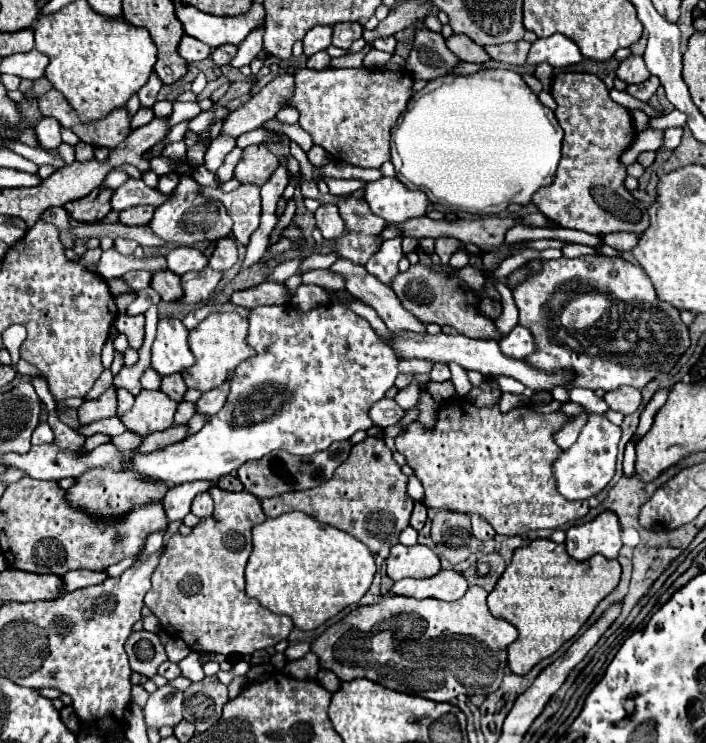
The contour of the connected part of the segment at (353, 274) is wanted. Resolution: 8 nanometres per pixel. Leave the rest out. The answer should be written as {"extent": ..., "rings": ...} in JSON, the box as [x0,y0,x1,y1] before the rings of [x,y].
{"extent":[330,260,426,336],"rings":[[[336,260],[330,270],[346,276],[346,290],[364,304],[372,306],[394,334],[400,336],[404,330],[426,334],[426,326],[420,320],[414,320],[414,314],[406,312],[394,290],[386,288],[386,284],[378,284],[364,266],[350,264],[350,260]]]}

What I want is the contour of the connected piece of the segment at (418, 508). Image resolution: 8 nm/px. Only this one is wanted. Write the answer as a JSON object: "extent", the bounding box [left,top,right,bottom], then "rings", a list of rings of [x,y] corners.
{"extent":[410,502,426,530],"rings":[[[416,502],[414,510],[412,510],[412,516],[410,516],[410,526],[414,530],[422,530],[424,522],[426,522],[426,506],[422,502]]]}

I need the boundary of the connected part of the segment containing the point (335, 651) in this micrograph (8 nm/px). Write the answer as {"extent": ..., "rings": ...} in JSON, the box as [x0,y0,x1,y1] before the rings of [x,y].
{"extent":[312,586,518,702],"rings":[[[472,586],[460,600],[442,602],[434,598],[416,600],[408,596],[388,596],[372,606],[358,606],[338,624],[330,626],[312,642],[312,652],[320,656],[320,666],[332,670],[340,680],[368,678],[382,686],[434,702],[450,702],[460,694],[488,696],[500,688],[506,676],[506,648],[518,638],[518,630],[502,618],[494,618],[486,606],[488,592]]]}

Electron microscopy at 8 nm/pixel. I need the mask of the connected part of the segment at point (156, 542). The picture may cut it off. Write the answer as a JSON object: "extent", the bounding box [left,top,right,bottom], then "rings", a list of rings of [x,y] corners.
{"extent":[135,531,164,563],"rings":[[[162,531],[150,535],[146,541],[142,554],[137,558],[135,563],[145,562],[146,558],[149,558],[151,553],[160,550],[164,545],[163,536],[164,533]]]}

